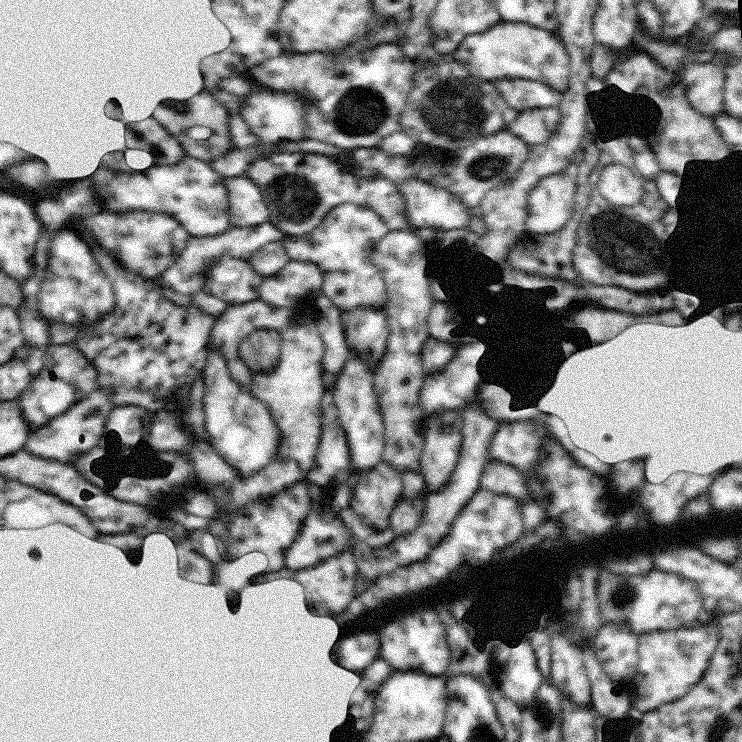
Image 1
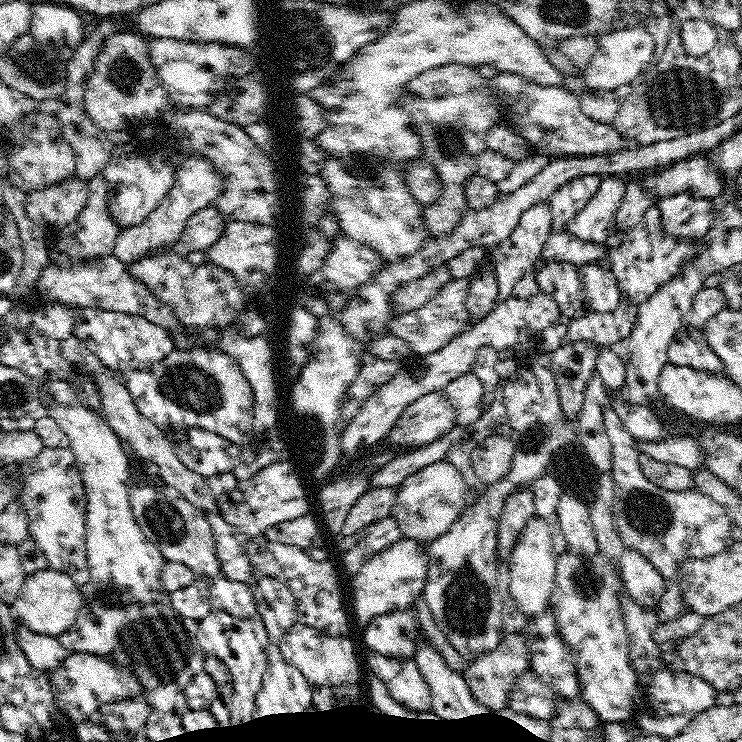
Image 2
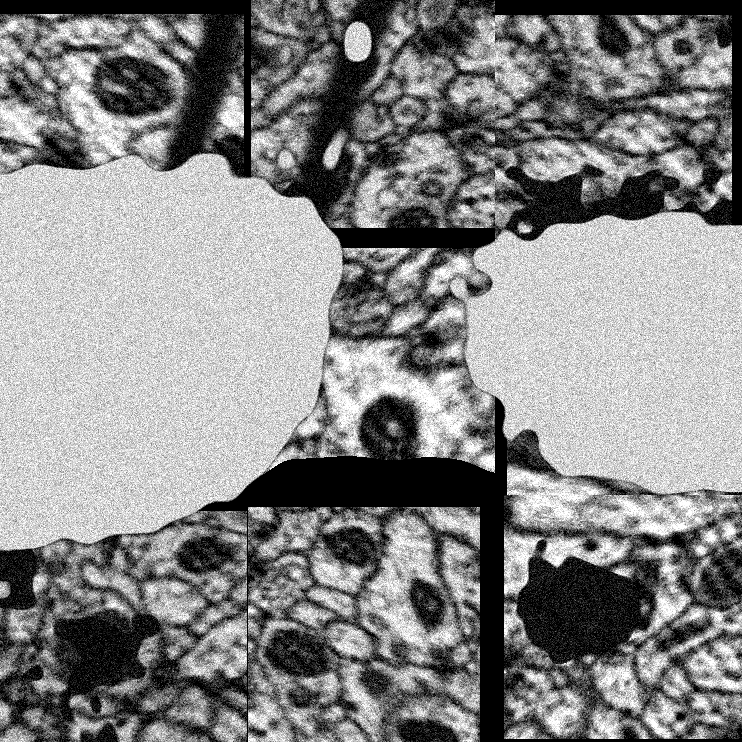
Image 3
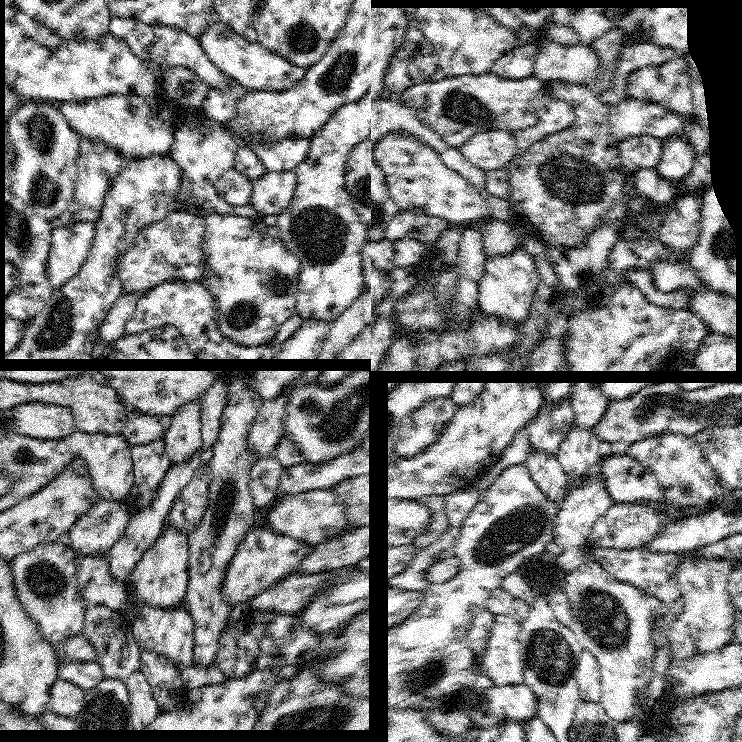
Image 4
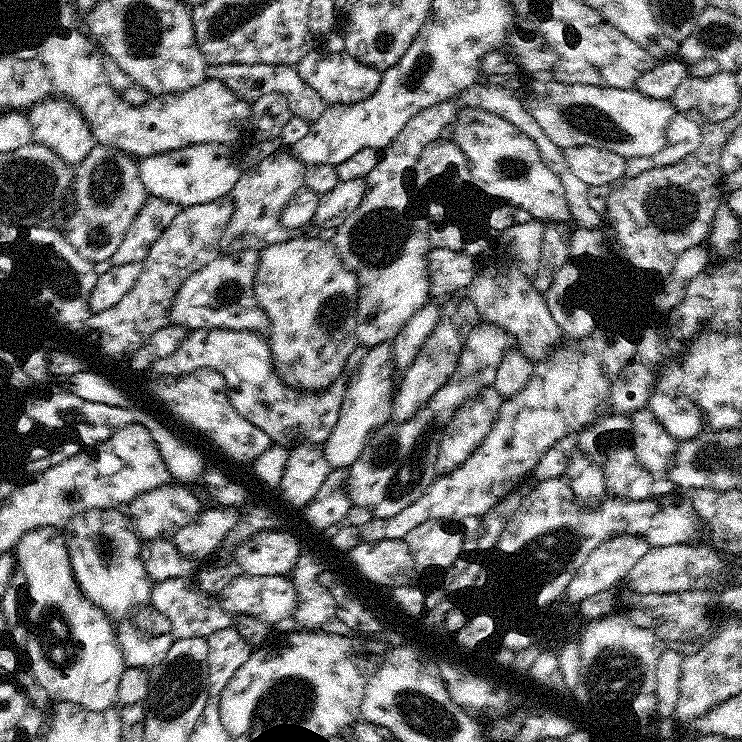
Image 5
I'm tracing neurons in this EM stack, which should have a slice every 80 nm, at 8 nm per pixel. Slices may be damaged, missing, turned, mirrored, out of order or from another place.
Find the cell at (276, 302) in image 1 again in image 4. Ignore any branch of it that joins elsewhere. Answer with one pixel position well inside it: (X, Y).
(272, 195)

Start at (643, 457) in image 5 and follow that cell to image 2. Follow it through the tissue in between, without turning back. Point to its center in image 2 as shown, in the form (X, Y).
(602, 290)

